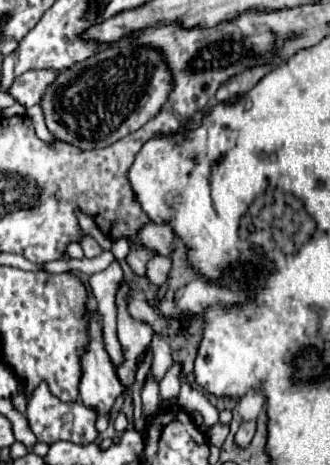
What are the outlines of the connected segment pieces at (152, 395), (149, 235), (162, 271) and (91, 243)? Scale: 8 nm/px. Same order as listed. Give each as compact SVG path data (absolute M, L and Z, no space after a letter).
M152 371L146 375L146 383L142 387L142 405L146 415L156 415L160 409L160 391L158 391L158 381L154 379Z
M150 225L138 233L138 241L156 253L172 255L178 237L174 237L174 229L170 229L170 225Z
M154 257L150 259L148 263L148 277L150 277L150 283L154 285L162 285L166 279L168 279L168 273L172 269L172 259L170 257Z
M86 235L86 237L82 239L82 249L84 249L84 255L86 255L88 259L92 259L92 257L96 257L96 255L102 253L100 245L98 245L90 235Z

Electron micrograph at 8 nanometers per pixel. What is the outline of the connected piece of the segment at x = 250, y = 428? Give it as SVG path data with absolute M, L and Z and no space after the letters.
M244 421L244 423L240 425L234 441L236 441L240 447L248 447L250 441L252 441L252 437L254 437L254 433L256 433L256 421Z

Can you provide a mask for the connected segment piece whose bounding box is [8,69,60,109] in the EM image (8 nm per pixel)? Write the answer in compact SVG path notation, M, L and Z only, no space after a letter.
M52 69L26 71L24 75L20 75L14 81L14 85L8 93L28 109L42 99L42 93L46 93L46 85L50 85L50 81L54 81L54 77L58 77L58 73L60 71L52 71Z

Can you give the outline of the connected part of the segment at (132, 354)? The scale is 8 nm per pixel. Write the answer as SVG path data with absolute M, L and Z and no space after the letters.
M124 285L118 295L116 295L116 305L118 305L118 341L122 345L122 355L124 361L116 367L118 379L122 381L124 387L130 387L134 383L136 371L138 371L138 361L146 353L152 341L152 327L140 321L134 321L126 313L126 297L128 297L128 285Z

